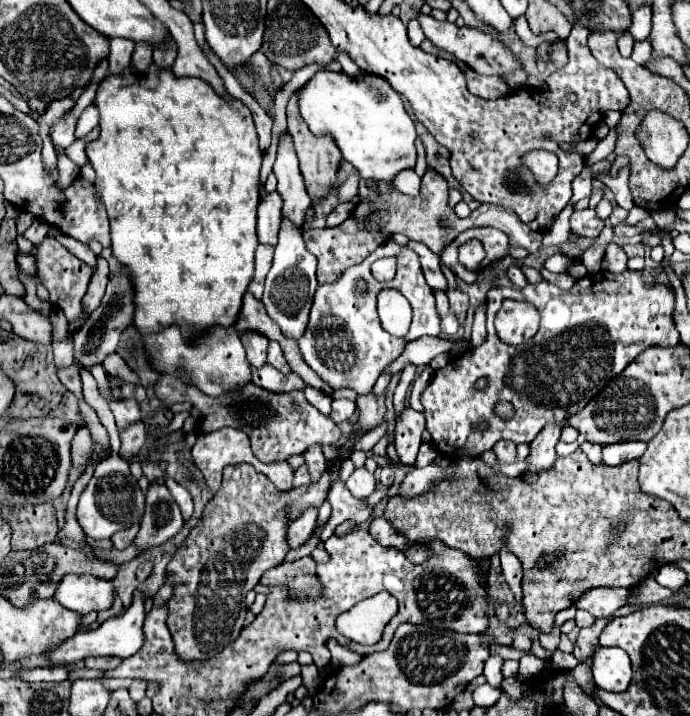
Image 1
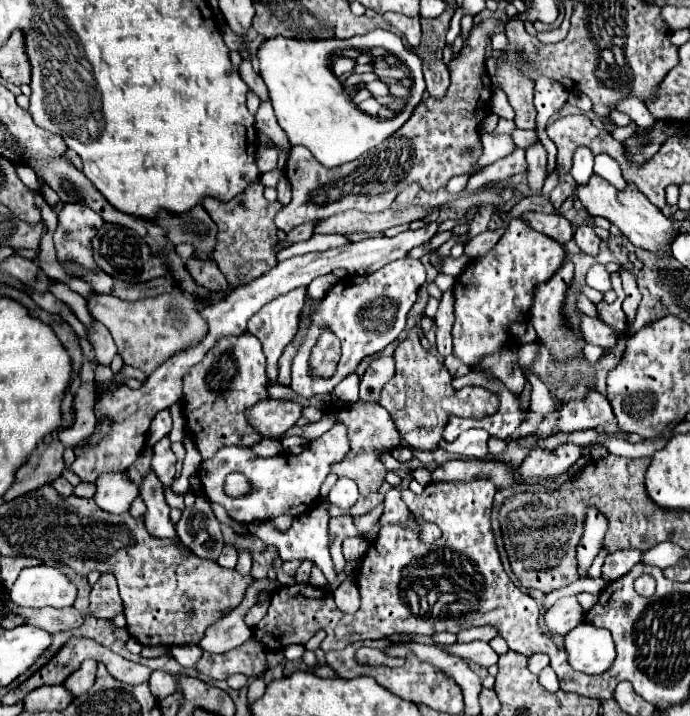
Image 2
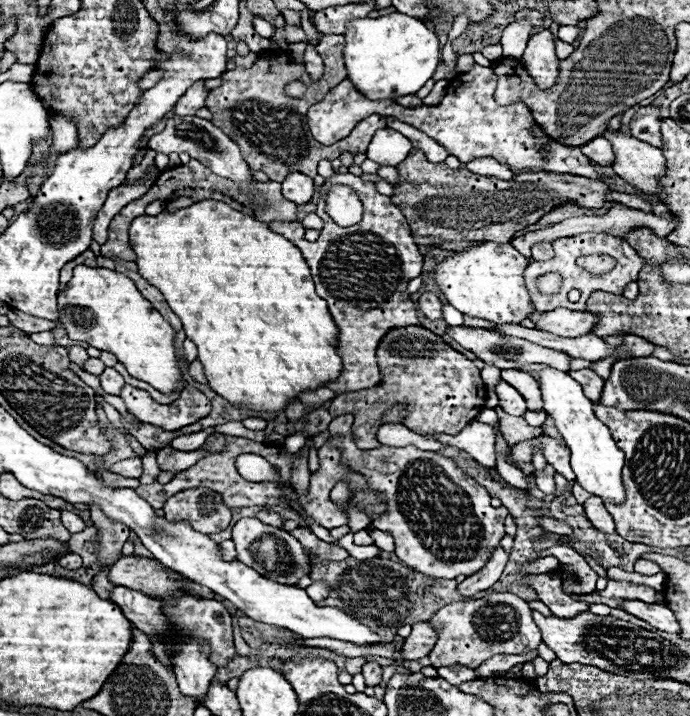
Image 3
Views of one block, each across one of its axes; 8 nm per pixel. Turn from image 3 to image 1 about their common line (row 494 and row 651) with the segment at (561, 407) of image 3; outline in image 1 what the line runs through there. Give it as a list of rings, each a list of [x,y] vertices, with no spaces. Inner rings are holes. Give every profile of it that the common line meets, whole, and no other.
[[[594,646],[594,682],[606,692],[624,692],[632,682],[630,656],[622,648]]]

